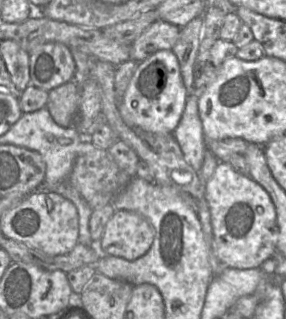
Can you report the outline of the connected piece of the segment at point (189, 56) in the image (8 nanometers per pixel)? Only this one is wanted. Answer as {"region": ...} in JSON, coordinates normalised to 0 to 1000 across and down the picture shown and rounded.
{"region":[[[692,53],[636,85],[626,122],[601,154],[622,182],[657,298],[661,292],[703,292],[678,279],[678,197],[696,163],[710,69],[710,53]]]}

